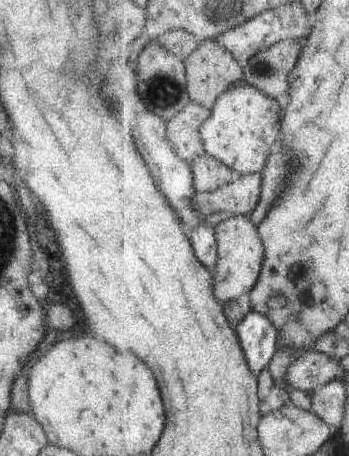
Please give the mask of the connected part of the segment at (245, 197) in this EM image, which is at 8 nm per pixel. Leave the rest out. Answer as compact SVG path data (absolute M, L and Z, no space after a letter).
M249 173L220 189L197 192L194 207L204 217L215 214L250 216L257 208L261 195L262 174Z

